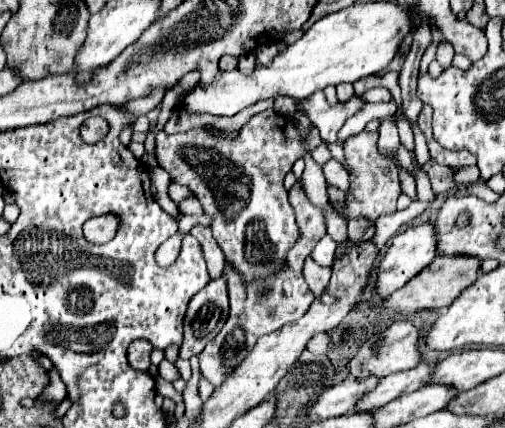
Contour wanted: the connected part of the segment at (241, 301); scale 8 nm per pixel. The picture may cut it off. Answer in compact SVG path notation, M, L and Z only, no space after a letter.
M302 180L296 182L294 188L290 190L290 204L296 212L296 224L298 224L300 234L298 234L294 248L288 252L286 262L278 274L244 284L242 276L238 274L238 270L234 270L234 266L230 266L228 262L224 266L224 278L228 282L228 296L230 296L230 318L226 320L224 328L214 338L214 342L210 342L198 356L200 372L206 380L214 384L214 388L220 386L224 382L224 376L230 374L248 356L248 352L254 348L260 336L268 332L276 332L284 324L302 318L314 300L314 294L310 294L310 288L306 286L306 280L302 276L302 266L304 266L304 260L310 256L312 248L316 246L316 242L326 234L324 210L316 208L308 200Z

